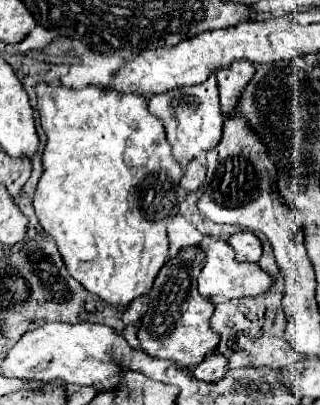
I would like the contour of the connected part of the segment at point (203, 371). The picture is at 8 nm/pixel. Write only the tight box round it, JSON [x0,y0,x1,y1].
[192,352,228,382]

